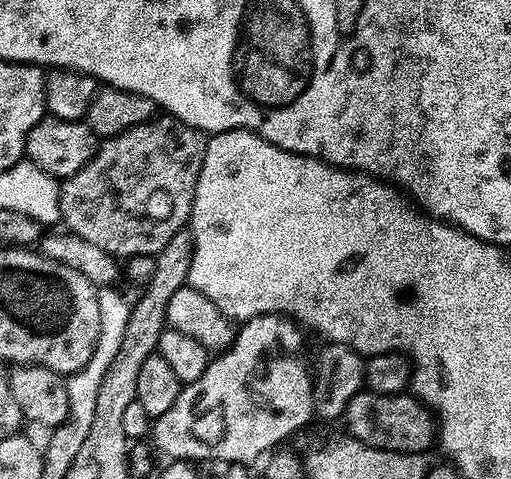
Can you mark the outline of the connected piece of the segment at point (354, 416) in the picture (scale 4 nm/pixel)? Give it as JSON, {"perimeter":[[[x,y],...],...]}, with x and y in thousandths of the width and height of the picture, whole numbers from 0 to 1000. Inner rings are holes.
{"perimeter":[[[706,814],[685,831],[669,871],[671,883],[681,883],[677,894],[679,908],[693,912],[701,923],[716,931],[732,931],[740,939],[771,939],[773,944],[838,944],[847,933],[849,921],[857,910],[857,879],[845,866],[836,848],[822,841],[812,827],[804,823],[785,823],[765,827],[763,823],[732,823],[718,814]]]}

